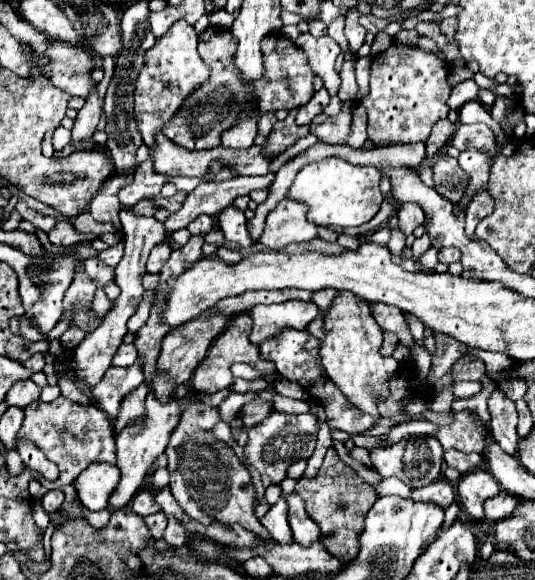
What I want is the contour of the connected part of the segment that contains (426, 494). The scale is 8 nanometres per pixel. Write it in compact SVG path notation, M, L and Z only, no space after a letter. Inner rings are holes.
M439 479L439 481L433 481L421 489L415 489L411 493L411 499L415 501L435 501L439 503L439 507L447 509L453 501L455 501L455 493L453 493L453 487L449 481L445 479Z

